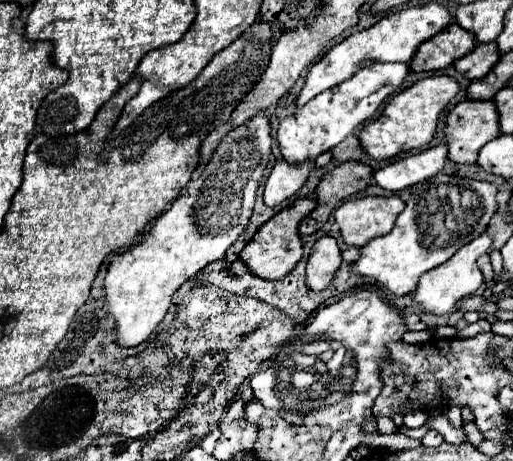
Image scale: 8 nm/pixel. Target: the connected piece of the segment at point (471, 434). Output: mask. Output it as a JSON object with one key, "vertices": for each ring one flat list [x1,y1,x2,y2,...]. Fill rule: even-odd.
{"vertices":[[470,421,470,423,464,423,462,425,462,431,466,433,466,443,470,443,470,445,480,445,482,441,484,441,484,437,482,437,482,431]]}

